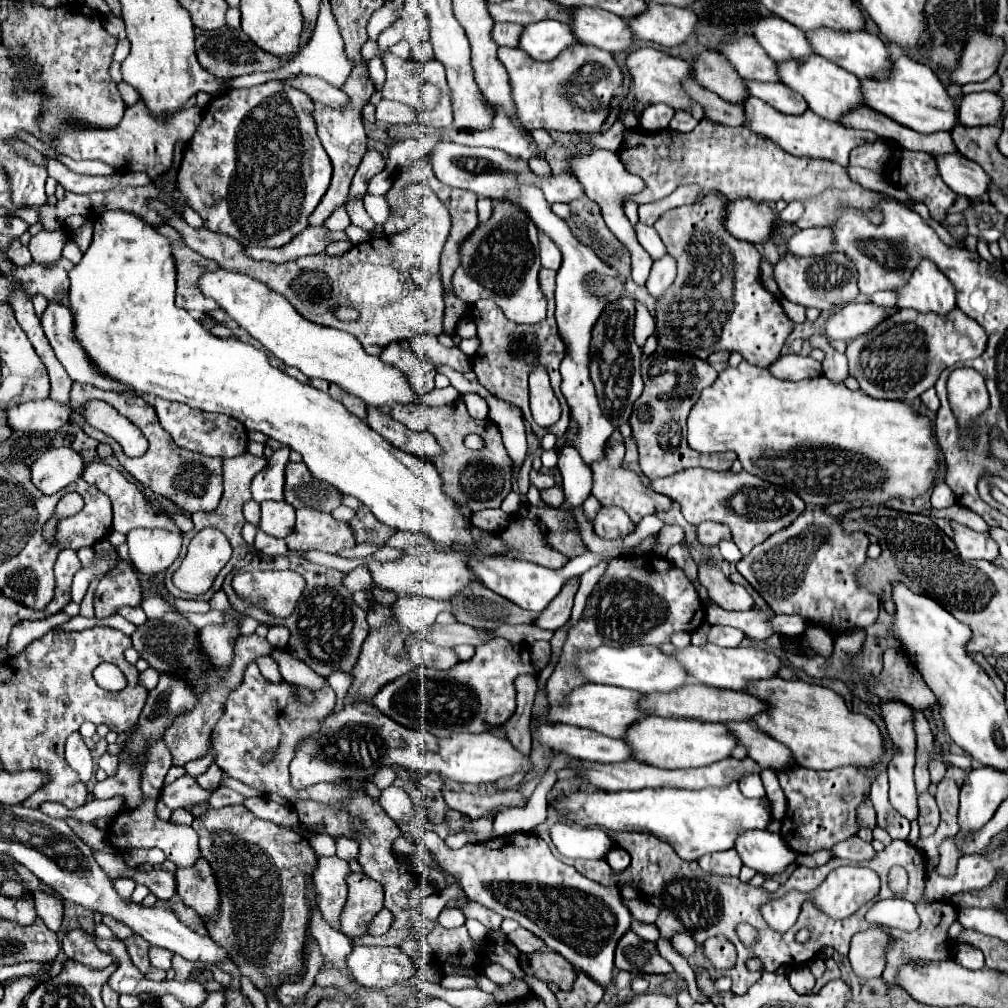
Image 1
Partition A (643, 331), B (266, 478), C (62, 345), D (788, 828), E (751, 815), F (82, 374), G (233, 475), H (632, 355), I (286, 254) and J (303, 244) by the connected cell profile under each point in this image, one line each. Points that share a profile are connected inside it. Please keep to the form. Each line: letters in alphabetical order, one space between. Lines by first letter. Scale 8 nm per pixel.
A
B
C F
D
E
G
H
I J

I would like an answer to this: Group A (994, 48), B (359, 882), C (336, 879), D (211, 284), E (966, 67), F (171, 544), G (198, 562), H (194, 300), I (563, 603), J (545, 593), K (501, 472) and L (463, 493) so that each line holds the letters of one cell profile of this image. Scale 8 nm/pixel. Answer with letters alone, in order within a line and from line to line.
A E
B
C
D
F
G
H
I
J
K L

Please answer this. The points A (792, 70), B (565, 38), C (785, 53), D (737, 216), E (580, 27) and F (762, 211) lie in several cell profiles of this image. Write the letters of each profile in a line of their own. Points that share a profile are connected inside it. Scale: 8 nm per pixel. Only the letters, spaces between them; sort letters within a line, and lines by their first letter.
A
B
C
D F
E

